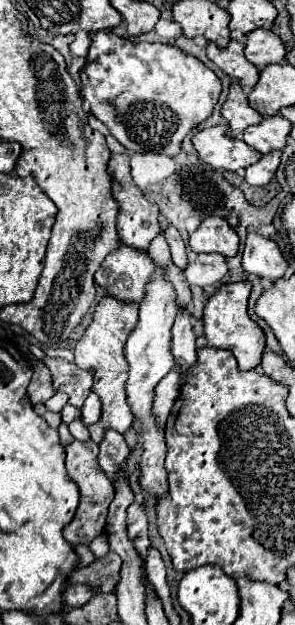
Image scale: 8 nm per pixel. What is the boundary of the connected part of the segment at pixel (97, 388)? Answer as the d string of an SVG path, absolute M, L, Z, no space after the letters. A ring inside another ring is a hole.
M111 295L103 297L93 311L93 319L89 327L85 329L85 333L81 335L81 339L77 341L73 349L77 365L85 369L95 369L93 391L101 397L103 417L101 421L89 425L87 429L89 429L91 439L97 443L101 443L105 429L115 429L119 433L125 433L133 423L133 413L131 413L131 407L127 403L127 393L125 393L127 373L129 373L129 363L125 359L125 341L129 337L129 331L137 323L137 309L139 305L135 301L119 301Z

